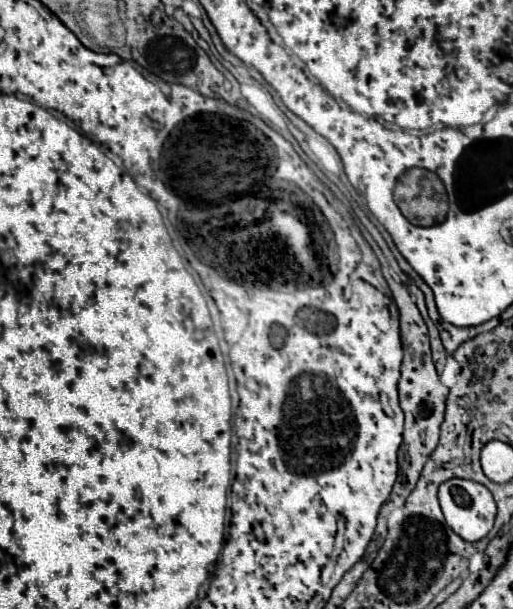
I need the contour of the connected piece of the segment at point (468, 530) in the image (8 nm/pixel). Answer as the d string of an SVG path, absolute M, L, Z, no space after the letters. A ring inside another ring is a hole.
M451 478L451 480L443 482L439 486L439 504L441 504L447 524L453 528L455 534L459 534L467 542L481 540L493 528L493 520L495 520L495 512L497 512L495 500L493 500L491 492L479 482L463 480L463 478Z

